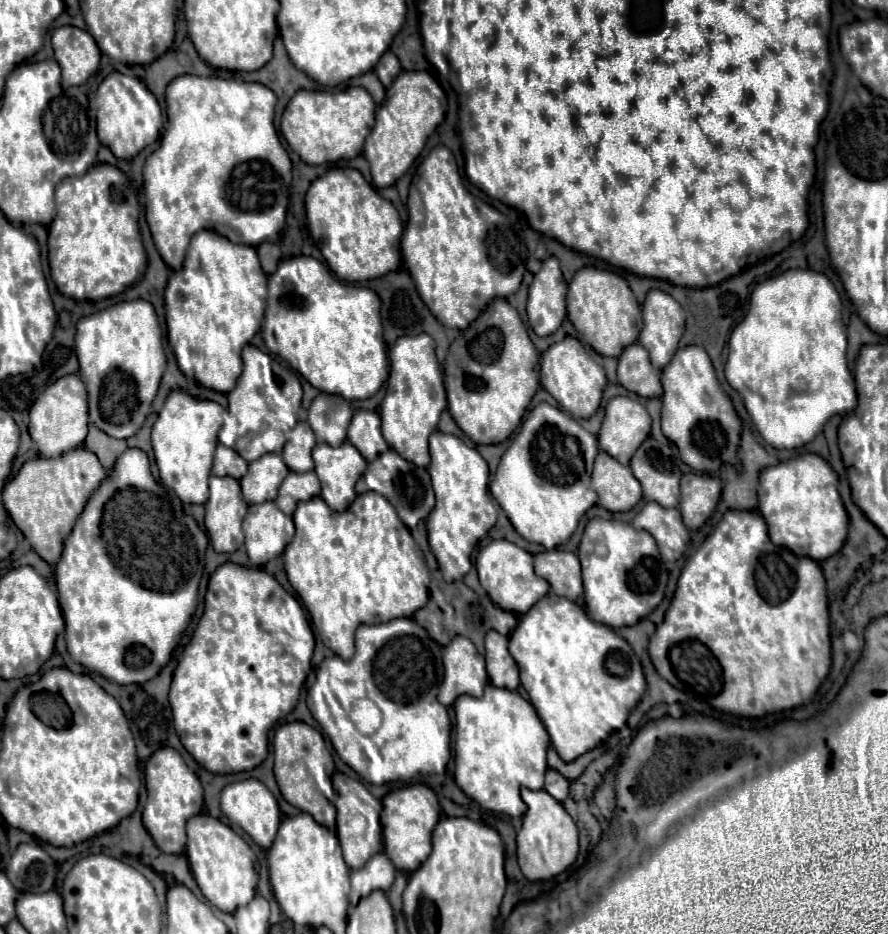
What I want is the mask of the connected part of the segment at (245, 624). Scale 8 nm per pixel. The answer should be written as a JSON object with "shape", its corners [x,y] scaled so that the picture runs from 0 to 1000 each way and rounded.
{"shape":[[[256,602],[256,604],[247,606],[242,610],[242,615],[235,619],[235,630],[233,630],[233,636],[231,636],[231,655],[229,655],[229,660],[226,660],[226,664],[222,668],[222,675],[220,675],[213,692],[208,694],[208,698],[206,698],[206,702],[204,702],[199,715],[197,715],[195,730],[193,730],[193,741],[190,741],[190,754],[193,754],[193,760],[195,760],[195,777],[197,777],[197,784],[199,784],[202,792],[204,792],[204,797],[208,799],[208,803],[229,822],[233,822],[240,829],[276,827],[276,824],[285,824],[287,820],[292,820],[301,812],[301,805],[303,805],[301,786],[303,786],[305,777],[319,764],[325,764],[334,756],[334,749],[337,749],[337,743],[339,743],[339,734],[343,730],[346,719],[349,719],[351,715],[352,694],[355,694],[352,677],[350,677],[350,670],[348,670],[346,662],[343,662],[343,655],[341,655],[339,647],[328,636],[323,636],[303,612],[298,612],[296,608],[276,608],[276,606],[269,606],[269,604],[262,604],[262,602]]]}

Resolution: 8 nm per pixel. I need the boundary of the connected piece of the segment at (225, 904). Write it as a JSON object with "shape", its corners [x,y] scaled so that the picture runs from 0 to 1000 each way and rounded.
{"shape":[[[222,872],[211,880],[211,921],[229,959],[249,976],[262,979],[287,959],[289,931],[287,914],[278,901],[258,884],[235,872]]]}

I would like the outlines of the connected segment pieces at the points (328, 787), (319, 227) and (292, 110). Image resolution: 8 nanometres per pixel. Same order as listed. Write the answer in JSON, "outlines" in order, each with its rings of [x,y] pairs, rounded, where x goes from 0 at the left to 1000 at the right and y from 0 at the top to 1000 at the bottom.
{"outlines":[[[[341,773],[319,775],[310,784],[307,809],[310,809],[307,827],[319,854],[339,869],[350,872],[355,880],[375,889],[378,883],[378,865],[375,860],[378,850],[374,833],[378,822],[363,786]]],[[[375,180],[357,191],[346,203],[343,225],[350,255],[366,274],[370,287],[384,300],[418,300],[449,287],[449,255],[454,248],[449,227],[438,214],[420,203],[404,182]]],[[[393,94],[384,99],[337,96],[319,120],[316,141],[341,173],[359,178],[366,173],[395,171],[404,167],[420,133],[422,109],[411,94]]]]}

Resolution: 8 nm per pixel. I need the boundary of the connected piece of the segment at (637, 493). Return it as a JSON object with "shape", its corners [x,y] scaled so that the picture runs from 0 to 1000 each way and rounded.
{"shape":[[[684,484],[672,486],[670,501],[668,501],[668,507],[666,507],[666,518],[668,518],[668,525],[675,531],[672,540],[677,544],[684,544],[686,548],[706,548],[722,535],[722,520],[720,520],[717,512],[711,507],[711,501],[697,497]]]}

